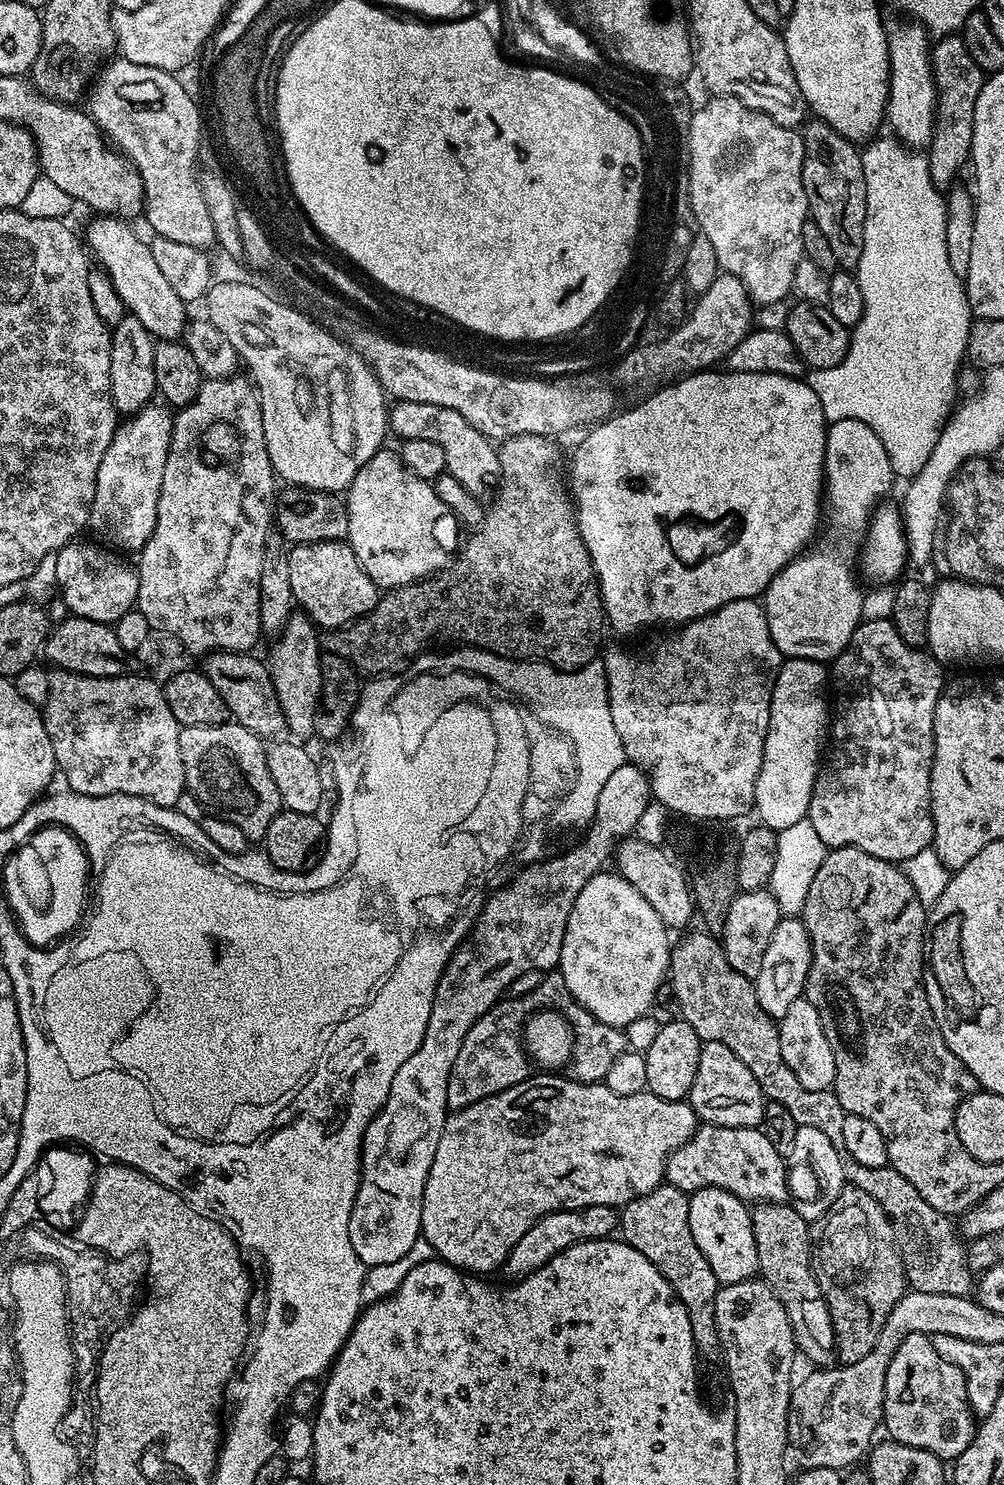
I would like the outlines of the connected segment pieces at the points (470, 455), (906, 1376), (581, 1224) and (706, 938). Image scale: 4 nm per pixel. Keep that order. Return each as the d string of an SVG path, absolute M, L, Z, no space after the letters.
M402 400L391 405L388 422L391 431L396 431L401 441L426 438L426 442L442 446L442 454L446 454L447 475L458 478L458 482L462 482L470 494L484 498L488 491L491 493L497 487L500 478L500 453L497 445L489 437L474 430L474 426L470 426L470 422L466 422L458 410L430 406L430 402Z
M929 1333L902 1338L894 1358L890 1358L890 1366L886 1366L883 1431L888 1431L885 1433L899 1444L930 1450L942 1461L955 1462L970 1446L977 1427L977 1417L968 1406L962 1370L936 1353Z
M586 1206L585 1208L575 1208L574 1210L558 1210L538 1218L522 1238L518 1238L518 1243L514 1250L510 1250L507 1260L502 1265L502 1272L512 1276L508 1278L523 1278L528 1276L534 1270L546 1266L550 1258L562 1254L570 1246L578 1242L587 1240L607 1240L617 1231L618 1212L616 1208L610 1206Z
M689 931L684 934L689 936L671 945L667 975L670 982L672 980L672 992L680 1007L679 1015L694 1026L701 1041L713 1040L730 1046L730 1050L750 1066L750 1074L758 1078L758 1086L762 1086L765 1097L773 1104L786 1106L797 1126L814 1126L822 1130L830 1142L840 1146L846 1113L835 1091L806 1090L806 1086L798 1082L794 1070L790 1070L790 1066L786 1066L786 1058L782 1058L777 1021L759 1005L755 983L730 966L723 943L711 931L699 931Z

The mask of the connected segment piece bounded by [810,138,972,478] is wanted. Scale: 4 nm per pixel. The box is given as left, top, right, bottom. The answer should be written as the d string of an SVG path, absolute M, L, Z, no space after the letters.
M895 138L880 139L873 139L862 152L865 170L864 241L854 275L862 290L864 313L855 328L851 329L848 353L842 358L842 362L838 362L838 366L833 368L813 371L810 383L814 394L818 394L818 402L822 402L822 414L825 421L857 420L870 426L870 430L874 430L874 434L878 434L882 446L886 446L886 454L890 458L893 473L897 477L911 478L918 474L918 470L922 470L922 466L926 466L926 458L930 458L930 450L934 450L934 442L938 442L938 434L944 428L949 413L953 411L954 405L957 403L956 384L952 381L952 363L960 359L963 361L968 351L968 330L972 308L968 305L968 290L965 281L954 274L954 266L950 266L950 258L946 254L948 206L941 189L932 183L927 155L920 150L905 150L901 141Z

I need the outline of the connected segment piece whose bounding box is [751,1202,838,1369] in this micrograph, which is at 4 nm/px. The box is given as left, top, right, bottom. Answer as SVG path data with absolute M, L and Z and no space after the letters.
M760 1202L751 1209L751 1214L754 1226L754 1246L758 1246L759 1279L768 1284L772 1293L778 1298L778 1302L782 1302L782 1306L786 1310L786 1318L790 1318L790 1326L799 1355L803 1359L805 1356L817 1369L835 1365L838 1360L836 1335L828 1303L824 1300L824 1289L817 1282L816 1274L812 1270L812 1233L809 1221L804 1220L802 1214L798 1214L798 1210L788 1202L783 1204Z

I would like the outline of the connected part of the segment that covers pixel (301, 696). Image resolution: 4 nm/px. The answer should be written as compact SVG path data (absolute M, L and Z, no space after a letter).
M292 614L275 637L276 645L266 656L268 672L282 706L284 723L293 737L312 736L316 731L316 717L320 710L320 691L322 690L322 670L320 658L322 649L318 629L307 616Z

